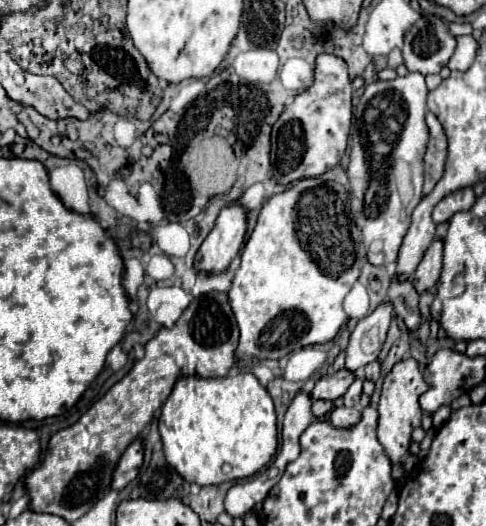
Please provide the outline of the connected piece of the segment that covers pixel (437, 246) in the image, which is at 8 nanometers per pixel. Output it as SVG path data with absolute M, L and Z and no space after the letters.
M433 238L431 246L427 248L423 260L419 262L419 266L413 274L413 286L417 288L419 294L435 288L439 274L441 274L441 256L443 256L443 240Z

